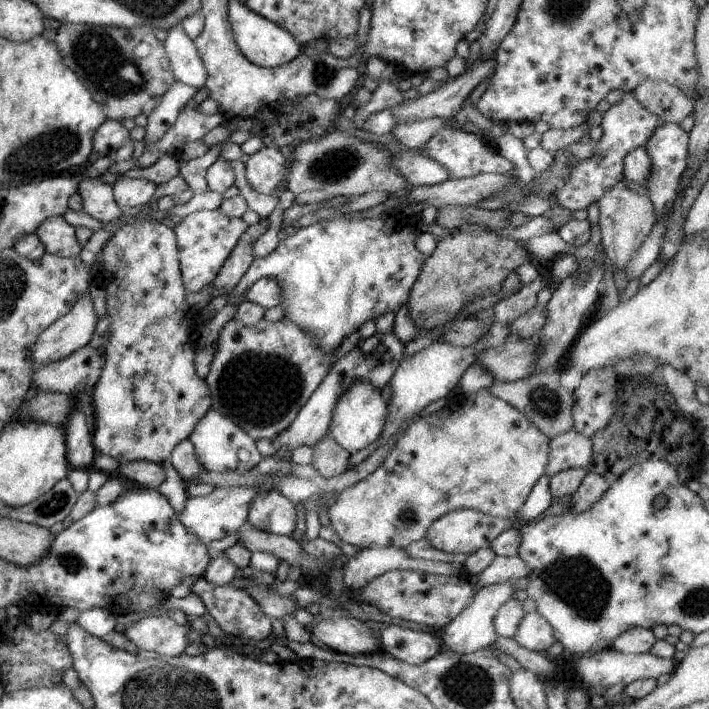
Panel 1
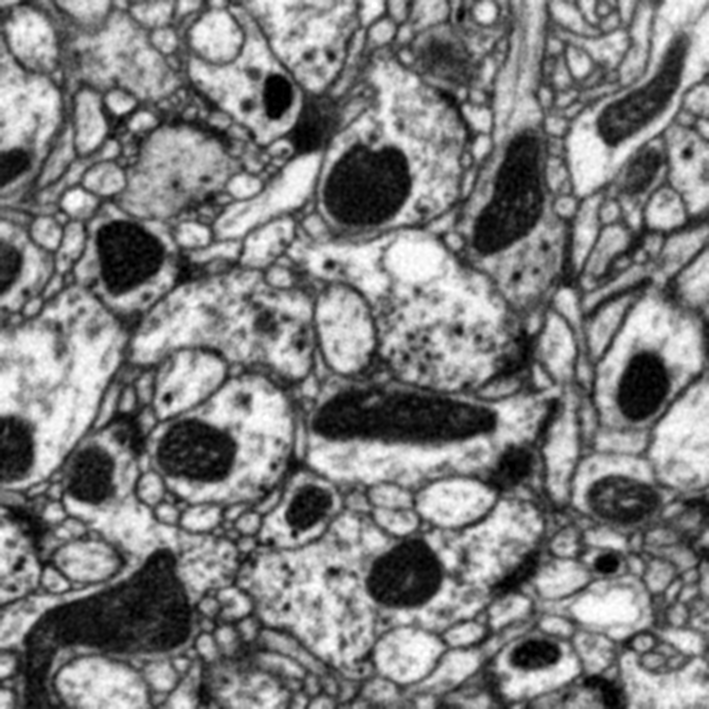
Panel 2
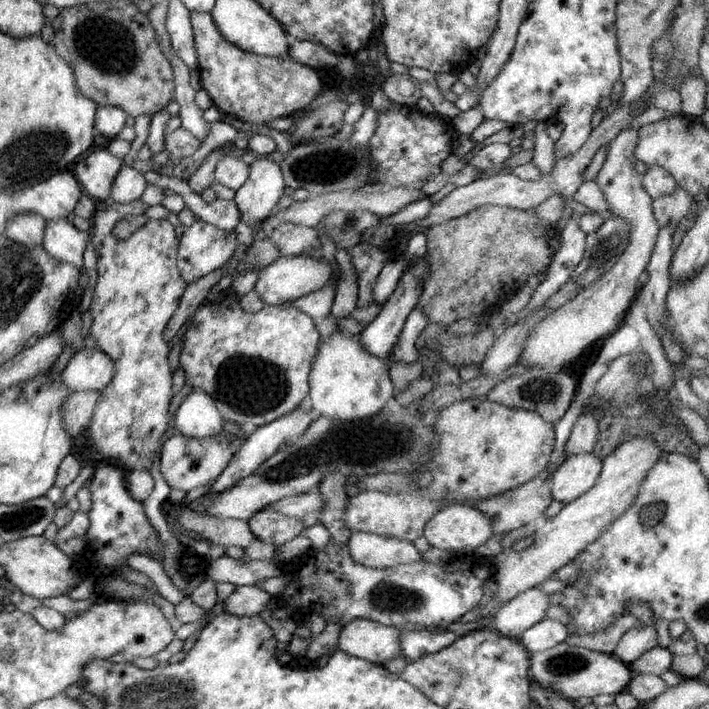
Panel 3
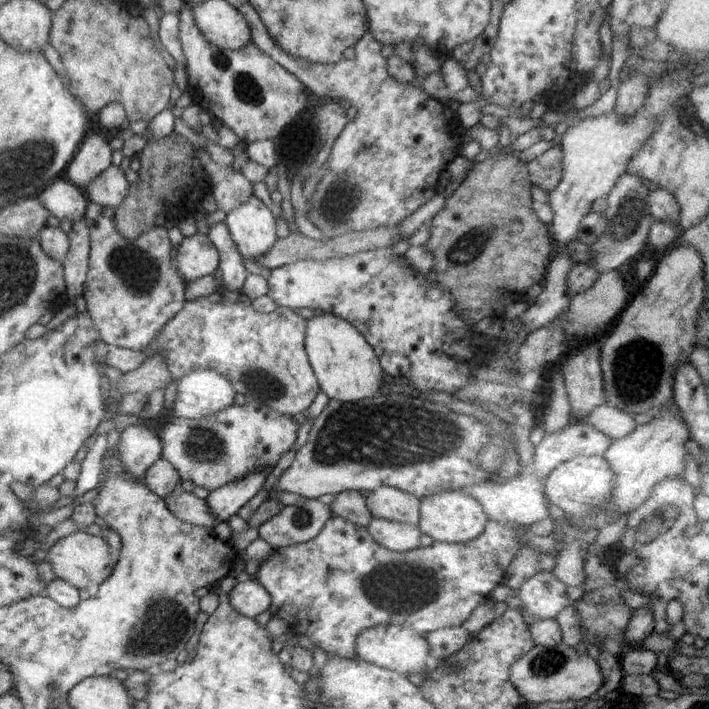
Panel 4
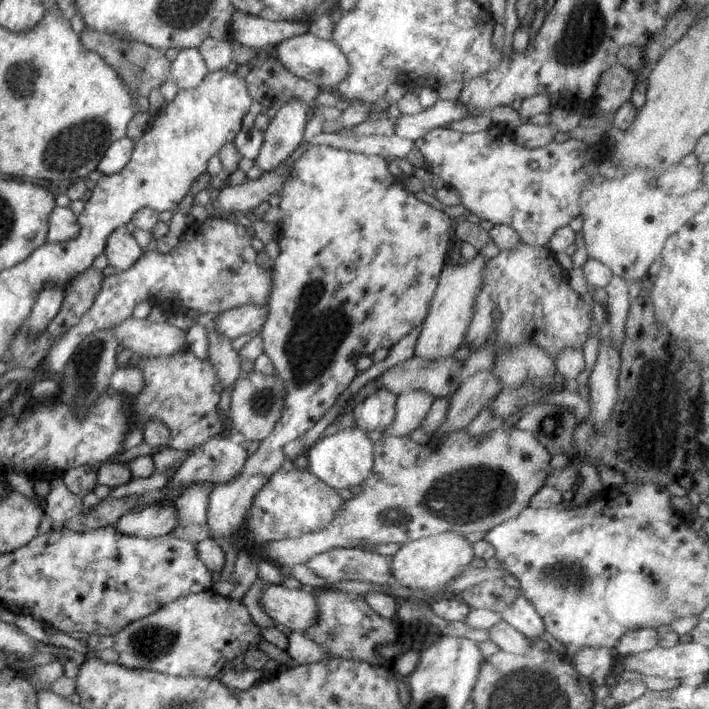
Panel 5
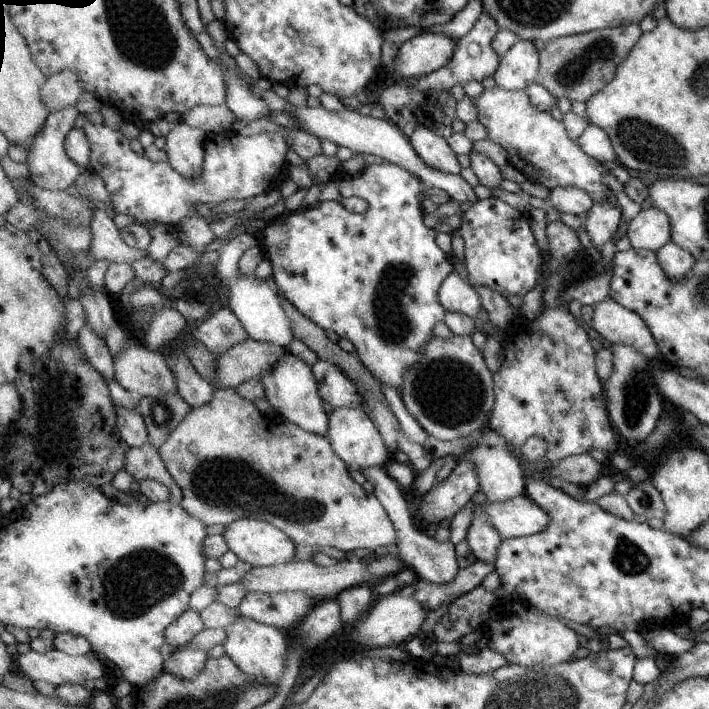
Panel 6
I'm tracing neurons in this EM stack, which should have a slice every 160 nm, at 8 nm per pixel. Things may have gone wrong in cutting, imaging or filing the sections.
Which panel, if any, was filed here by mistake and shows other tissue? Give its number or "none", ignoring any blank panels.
none

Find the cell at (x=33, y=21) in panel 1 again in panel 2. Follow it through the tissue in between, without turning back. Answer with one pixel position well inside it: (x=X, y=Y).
(x=29, y=32)

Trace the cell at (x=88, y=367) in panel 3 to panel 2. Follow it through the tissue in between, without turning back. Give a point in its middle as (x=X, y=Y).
(x=234, y=311)

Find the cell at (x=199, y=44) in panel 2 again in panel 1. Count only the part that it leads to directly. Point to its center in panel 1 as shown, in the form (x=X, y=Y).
(x=264, y=44)

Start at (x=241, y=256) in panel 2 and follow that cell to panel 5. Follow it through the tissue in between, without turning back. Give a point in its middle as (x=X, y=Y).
(x=286, y=132)

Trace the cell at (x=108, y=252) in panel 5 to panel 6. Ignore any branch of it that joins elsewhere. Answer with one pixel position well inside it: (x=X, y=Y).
(x=604, y=219)

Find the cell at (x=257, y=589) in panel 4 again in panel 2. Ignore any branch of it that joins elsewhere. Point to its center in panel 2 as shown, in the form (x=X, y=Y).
(x=236, y=603)

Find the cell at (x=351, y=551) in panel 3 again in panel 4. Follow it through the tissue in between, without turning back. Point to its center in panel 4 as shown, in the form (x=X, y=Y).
(x=394, y=536)

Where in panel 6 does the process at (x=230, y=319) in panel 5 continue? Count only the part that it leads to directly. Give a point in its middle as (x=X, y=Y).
(x=456, y=296)

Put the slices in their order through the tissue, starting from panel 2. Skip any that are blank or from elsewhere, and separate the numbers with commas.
2, 4, 3, 1, 6, 5

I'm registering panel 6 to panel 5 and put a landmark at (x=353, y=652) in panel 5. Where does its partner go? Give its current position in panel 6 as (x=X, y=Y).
(x=357, y=655)

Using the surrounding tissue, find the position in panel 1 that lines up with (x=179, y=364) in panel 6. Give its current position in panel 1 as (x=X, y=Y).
(x=529, y=364)

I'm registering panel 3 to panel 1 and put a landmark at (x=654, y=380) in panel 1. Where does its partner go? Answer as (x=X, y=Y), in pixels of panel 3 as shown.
(x=665, y=374)

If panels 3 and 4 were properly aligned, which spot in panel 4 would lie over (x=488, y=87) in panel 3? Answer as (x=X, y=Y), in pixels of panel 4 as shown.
(x=477, y=84)

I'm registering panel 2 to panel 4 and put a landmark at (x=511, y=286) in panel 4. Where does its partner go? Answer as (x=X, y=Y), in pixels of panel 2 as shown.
(x=526, y=283)

